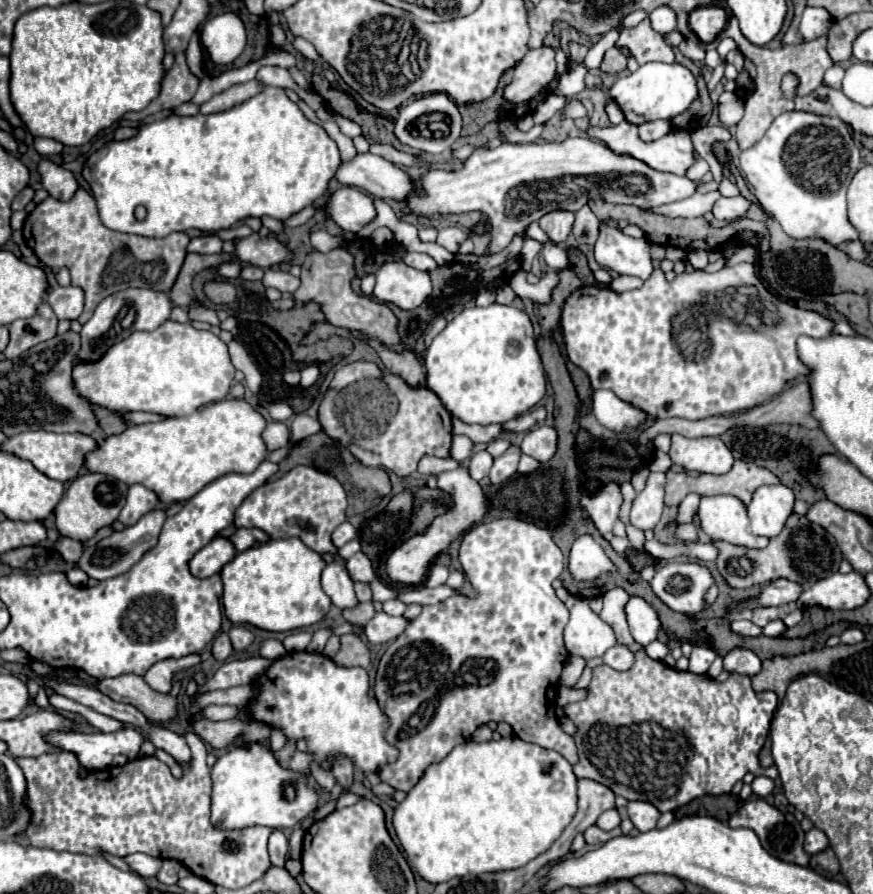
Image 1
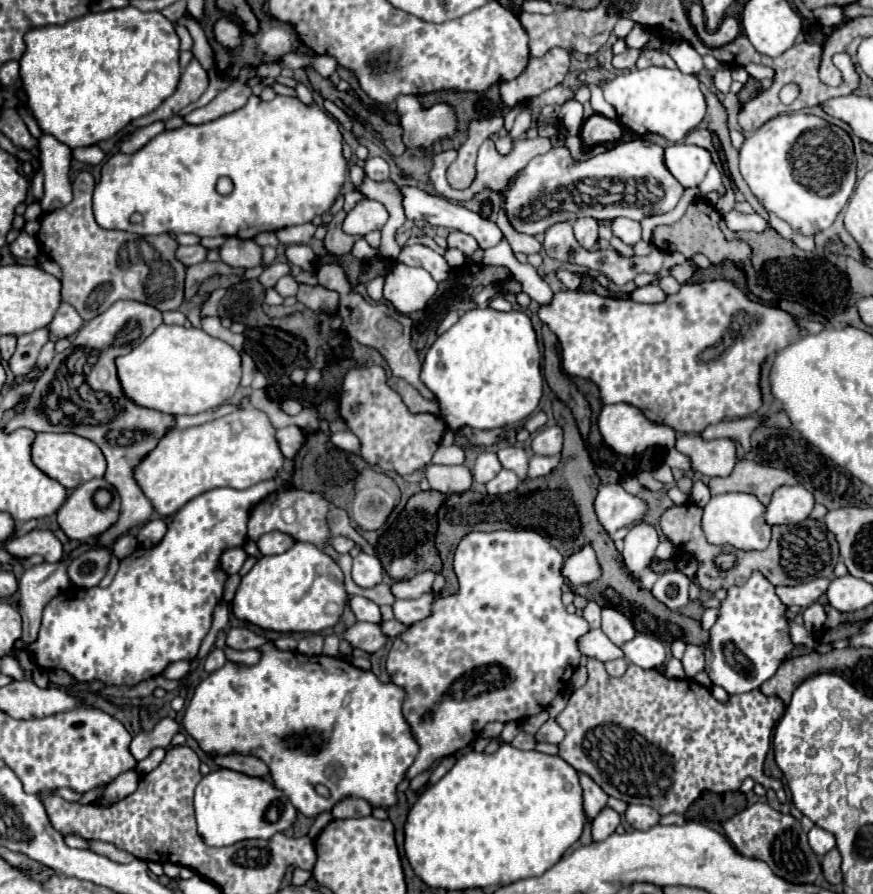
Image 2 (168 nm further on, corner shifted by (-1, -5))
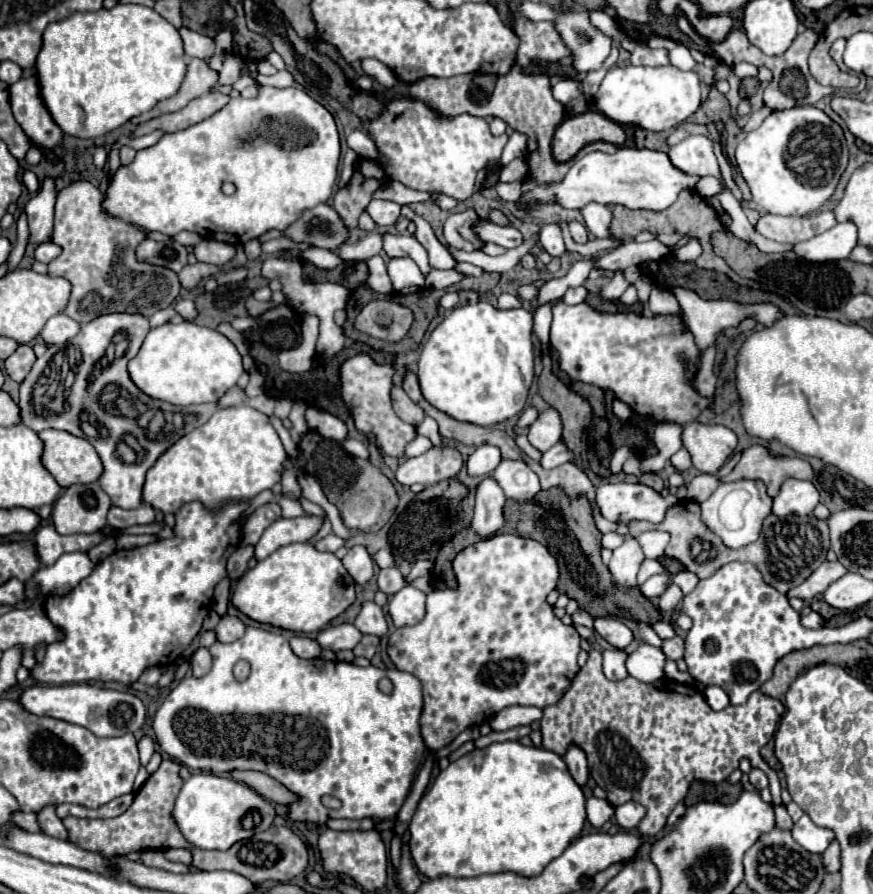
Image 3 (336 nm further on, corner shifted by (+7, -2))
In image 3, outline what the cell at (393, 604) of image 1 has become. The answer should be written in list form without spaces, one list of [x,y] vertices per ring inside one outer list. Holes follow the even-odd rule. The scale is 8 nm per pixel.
[[[404,586],[398,594],[390,596],[388,612],[394,626],[412,626],[424,618],[426,594],[414,586]]]

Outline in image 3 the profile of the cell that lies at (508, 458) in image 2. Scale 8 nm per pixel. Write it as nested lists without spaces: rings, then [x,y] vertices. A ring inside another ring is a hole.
[[[502,460],[492,472],[494,480],[502,486],[506,498],[528,502],[540,492],[538,476],[522,460]]]

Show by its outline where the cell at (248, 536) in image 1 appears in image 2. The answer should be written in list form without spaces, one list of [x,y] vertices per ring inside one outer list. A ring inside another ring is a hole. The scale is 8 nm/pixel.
[[[272,531],[260,537],[258,541],[258,549],[262,555],[276,555],[276,553],[284,553],[288,551],[292,545],[296,543],[296,539],[288,533],[280,533],[280,531]]]

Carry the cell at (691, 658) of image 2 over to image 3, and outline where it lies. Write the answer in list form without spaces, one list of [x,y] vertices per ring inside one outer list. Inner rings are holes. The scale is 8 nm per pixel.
[[[674,636],[670,640],[664,640],[664,646],[662,646],[662,652],[672,658],[672,660],[680,660],[684,656],[684,640],[680,636]]]

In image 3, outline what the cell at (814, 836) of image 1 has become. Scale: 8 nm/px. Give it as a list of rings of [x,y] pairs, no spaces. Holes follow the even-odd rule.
[[[806,814],[792,826],[792,836],[802,848],[816,854],[822,854],[828,848],[828,844],[834,840],[832,830],[816,826]]]

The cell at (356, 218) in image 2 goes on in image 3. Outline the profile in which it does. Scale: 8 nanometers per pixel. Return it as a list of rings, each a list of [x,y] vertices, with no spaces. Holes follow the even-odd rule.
[[[370,200],[366,212],[378,226],[392,226],[400,216],[400,204],[388,200]]]

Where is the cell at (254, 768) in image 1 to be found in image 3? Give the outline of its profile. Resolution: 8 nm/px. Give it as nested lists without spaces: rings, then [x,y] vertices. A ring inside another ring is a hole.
[[[198,772],[198,774],[192,774],[184,782],[176,798],[174,818],[176,818],[180,832],[190,844],[204,848],[204,850],[228,850],[234,842],[250,838],[256,832],[268,830],[276,818],[276,810],[270,800],[264,800],[258,792],[252,792],[252,788],[248,788],[246,784],[240,784],[226,776]],[[248,810],[256,810],[262,816],[260,824],[256,824],[252,830],[242,828],[242,818]]]

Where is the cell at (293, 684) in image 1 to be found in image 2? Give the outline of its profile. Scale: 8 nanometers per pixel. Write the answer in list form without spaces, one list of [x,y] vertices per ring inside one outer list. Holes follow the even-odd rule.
[[[264,643],[260,645],[260,661],[256,665],[238,665],[234,661],[226,661],[226,665],[214,673],[210,673],[194,691],[194,695],[190,697],[190,701],[186,703],[184,711],[182,711],[182,719],[180,719],[180,727],[182,733],[186,733],[188,737],[192,737],[198,747],[206,753],[206,757],[214,759],[220,755],[230,755],[230,753],[240,753],[240,755],[250,755],[256,757],[260,761],[264,761],[270,767],[270,775],[274,785],[288,797],[288,801],[296,807],[298,813],[302,813],[304,817],[318,817],[324,811],[332,811],[332,807],[336,803],[340,803],[346,797],[360,797],[366,799],[372,807],[392,807],[398,803],[396,797],[396,787],[398,783],[404,781],[408,767],[412,765],[414,757],[418,755],[420,747],[414,739],[412,727],[410,723],[404,719],[402,715],[402,701],[404,701],[406,693],[402,687],[394,685],[392,681],[382,683],[372,671],[362,671],[358,667],[354,667],[352,663],[344,661],[344,659],[336,659],[336,657],[328,657],[328,655],[316,655],[316,657],[306,657],[298,651],[282,651],[278,649],[274,643]],[[316,785],[324,785],[330,791],[330,797],[322,797],[316,793]]]

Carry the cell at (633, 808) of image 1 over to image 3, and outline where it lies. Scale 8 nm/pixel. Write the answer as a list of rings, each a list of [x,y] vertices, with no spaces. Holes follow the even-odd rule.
[[[626,802],[622,806],[616,808],[616,822],[620,824],[620,828],[624,830],[634,830],[638,828],[638,824],[644,818],[644,806],[636,804],[636,802]]]

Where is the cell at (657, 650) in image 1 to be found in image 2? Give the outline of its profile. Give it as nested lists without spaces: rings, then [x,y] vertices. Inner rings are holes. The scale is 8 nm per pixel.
[[[602,629],[588,631],[588,635],[584,635],[580,639],[580,649],[586,657],[594,657],[600,661],[610,661],[610,659],[622,657],[622,651],[602,633]]]

